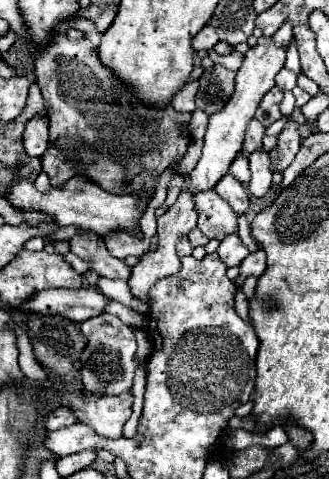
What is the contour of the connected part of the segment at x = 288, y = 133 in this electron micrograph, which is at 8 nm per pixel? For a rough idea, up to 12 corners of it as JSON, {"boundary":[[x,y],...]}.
{"boundary":[[286,122],[278,134],[278,160],[270,162],[270,172],[282,172],[300,148],[298,124]]}

